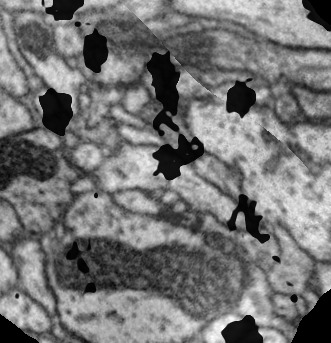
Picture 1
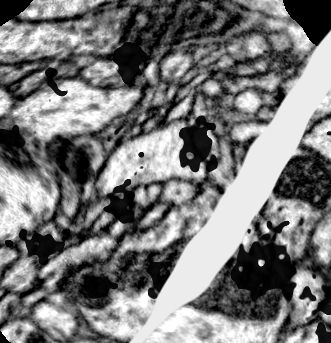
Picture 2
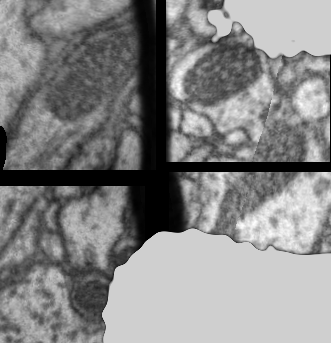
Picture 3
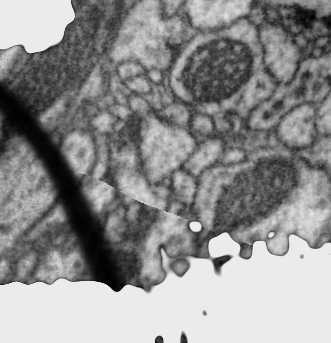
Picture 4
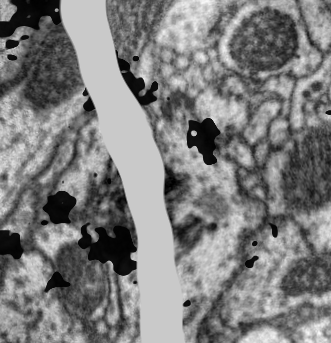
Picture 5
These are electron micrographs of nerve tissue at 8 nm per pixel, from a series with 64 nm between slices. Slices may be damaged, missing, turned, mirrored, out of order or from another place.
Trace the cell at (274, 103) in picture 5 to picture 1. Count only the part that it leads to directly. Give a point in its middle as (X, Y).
(137, 202)

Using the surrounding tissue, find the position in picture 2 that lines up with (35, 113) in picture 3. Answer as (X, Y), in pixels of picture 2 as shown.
(114, 13)

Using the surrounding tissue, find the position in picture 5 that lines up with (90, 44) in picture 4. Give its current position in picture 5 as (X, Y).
(134, 28)

